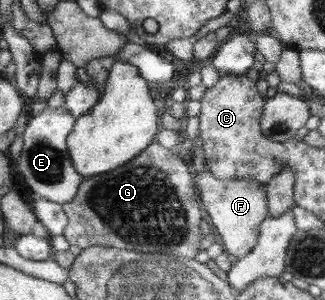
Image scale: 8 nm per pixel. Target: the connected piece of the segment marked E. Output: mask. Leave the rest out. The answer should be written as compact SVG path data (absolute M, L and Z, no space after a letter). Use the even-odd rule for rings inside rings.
M47 105L39 115L29 116L22 136L23 150L16 163L35 197L63 206L77 195L84 178L73 167L66 144L75 123L76 118L64 106L52 108Z

